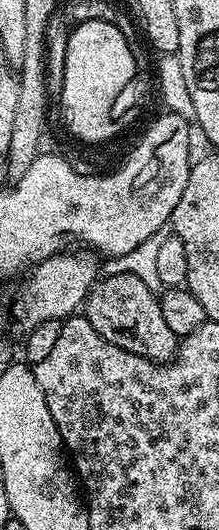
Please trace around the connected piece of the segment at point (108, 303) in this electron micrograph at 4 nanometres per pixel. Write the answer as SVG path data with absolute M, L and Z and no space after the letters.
M111 272L103 275L86 296L84 303L86 321L112 346L128 350L137 356L165 364L173 360L178 352L179 337L168 330L164 322L164 310L160 310L160 299L155 289L144 286L140 278L127 272Z

